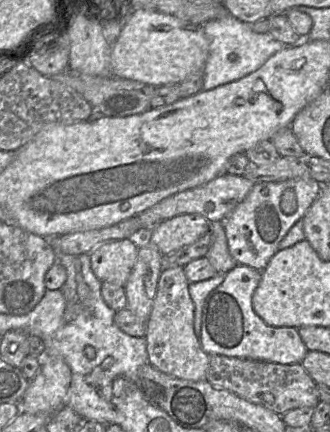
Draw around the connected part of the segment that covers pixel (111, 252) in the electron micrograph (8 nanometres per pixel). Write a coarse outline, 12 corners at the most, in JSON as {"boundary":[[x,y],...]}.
{"boundary":[[132,239],[98,245],[91,269],[125,286],[137,259]]}

